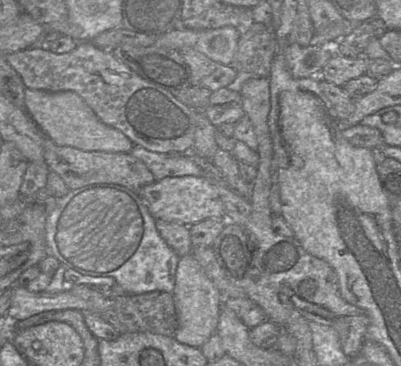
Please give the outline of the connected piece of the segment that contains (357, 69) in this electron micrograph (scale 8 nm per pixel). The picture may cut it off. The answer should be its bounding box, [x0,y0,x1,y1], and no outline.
[319,54,368,87]

